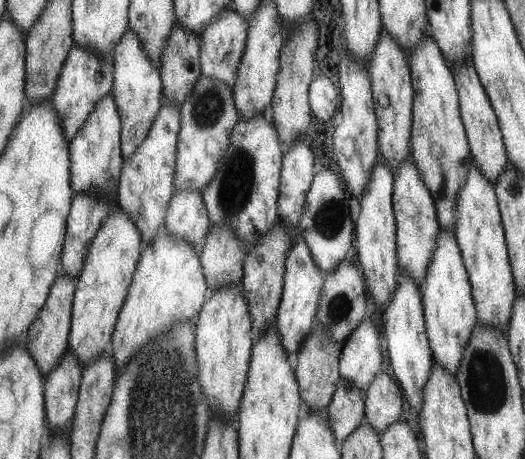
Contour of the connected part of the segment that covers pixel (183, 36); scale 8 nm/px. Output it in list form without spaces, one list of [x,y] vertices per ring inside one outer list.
[[[173,23],[167,40],[163,42],[159,63],[160,98],[180,108],[200,75],[198,36],[191,36],[191,32]]]

